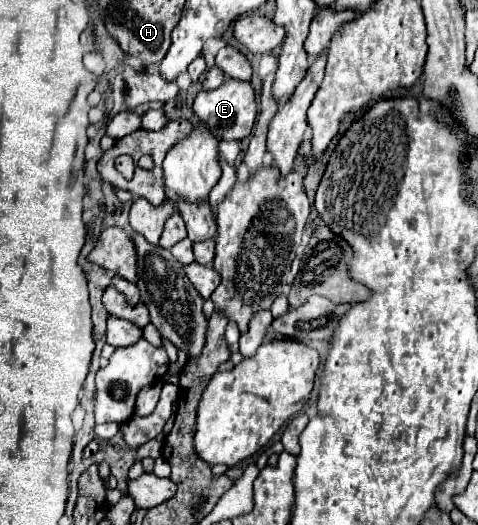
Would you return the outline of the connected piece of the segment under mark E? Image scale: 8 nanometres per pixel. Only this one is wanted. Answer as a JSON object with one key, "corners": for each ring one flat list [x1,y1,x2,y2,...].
{"corners":[[228,78,222,86,218,86,214,90,208,90,208,92,202,90,196,96,192,110,218,140,242,140,252,132,252,126,256,120,254,88,248,82]]}

